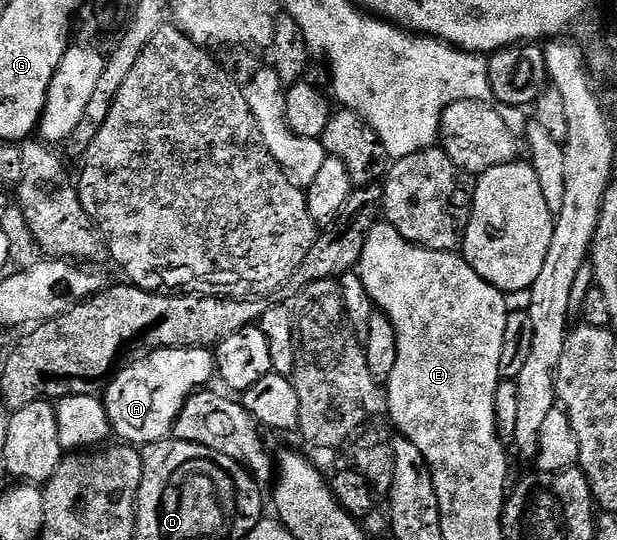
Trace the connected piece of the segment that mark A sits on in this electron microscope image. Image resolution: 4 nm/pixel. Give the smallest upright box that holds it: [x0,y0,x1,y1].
[103,348,215,447]

